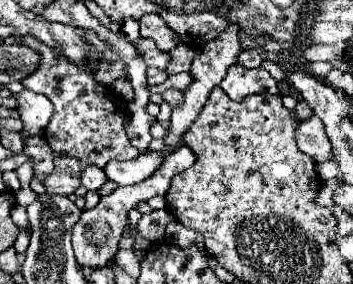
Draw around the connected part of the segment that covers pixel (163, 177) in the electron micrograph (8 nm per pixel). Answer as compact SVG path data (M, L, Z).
M180 147L178 153L172 153L170 157L166 157L166 163L152 177L148 177L148 181L128 185L128 187L118 187L114 193L110 193L106 197L100 197L100 203L90 211L84 211L80 221L74 225L72 245L74 245L74 255L76 255L78 263L82 267L104 267L104 265L108 265L108 261L118 251L118 241L120 241L120 237L126 229L128 211L134 209L138 201L148 201L154 195L164 195L168 191L168 185L170 185L172 177L176 173L186 171L192 165L194 165L194 153L188 147Z

